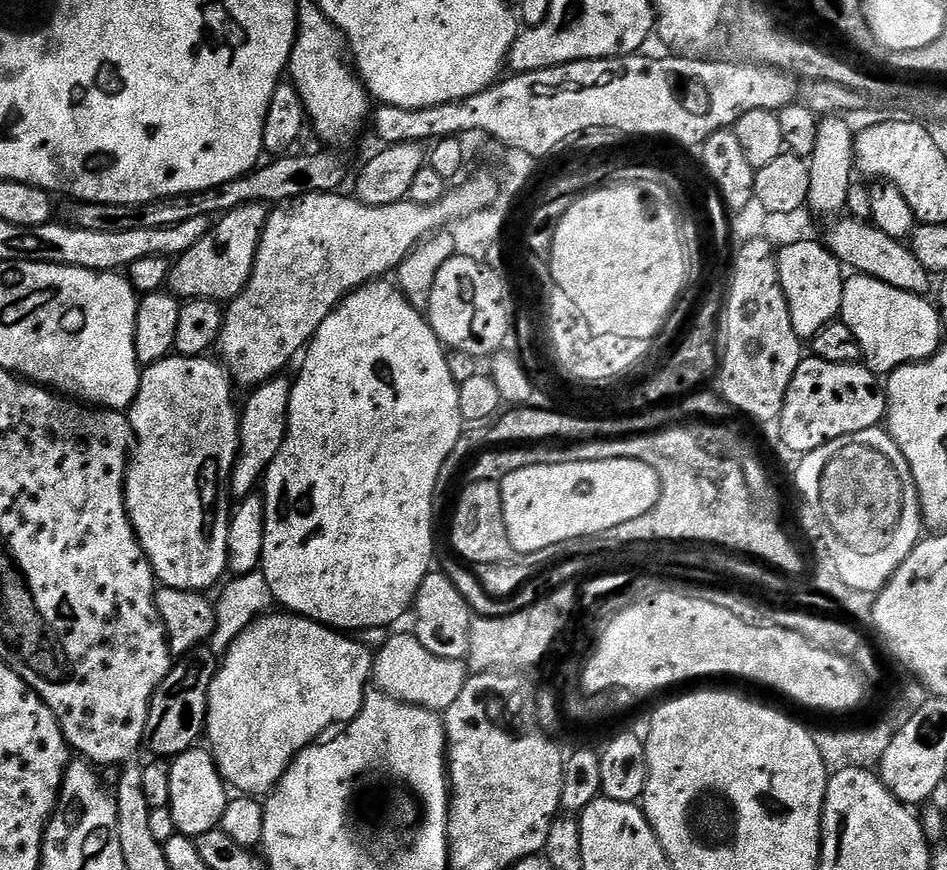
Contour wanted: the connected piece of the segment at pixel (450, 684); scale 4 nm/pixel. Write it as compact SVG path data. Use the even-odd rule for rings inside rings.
M392 634L375 653L371 679L385 692L385 697L400 700L403 704L429 708L431 712L443 714L448 711L450 706L454 706L454 698L458 698L458 694L462 694L464 683L468 681L469 675L470 669L464 660L438 658L438 654L430 654L430 650L426 650L426 646L422 646L422 642L418 642L418 638L414 634L408 634L408 636Z

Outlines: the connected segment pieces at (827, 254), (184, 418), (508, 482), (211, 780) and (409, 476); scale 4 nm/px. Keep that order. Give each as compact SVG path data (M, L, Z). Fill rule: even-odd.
M819 239L794 242L792 246L780 248L776 254L776 265L794 334L798 334L800 341L810 342L814 334L822 330L822 326L833 323L840 315L846 269L840 259Z
M173 354L167 356L165 360L159 360L147 365L140 373L140 385L138 394L134 398L131 408L127 409L126 415L128 423L132 426L134 437L134 451L128 461L128 474L124 478L124 505L128 511L128 517L132 523L132 529L136 531L137 538L140 539L140 549L144 551L144 556L150 562L152 572L157 581L163 587L177 588L187 592L204 592L221 583L228 572L228 522L230 519L230 481L232 478L232 467L236 465L236 458L240 454L240 413L238 400L232 397L234 381L232 373L224 367L219 359L211 355L202 356L182 356Z
M630 458L530 466L526 470L510 473L499 481L499 486L506 534L510 538L510 546L514 546L514 550L519 552L546 550L546 546L583 536L599 537L601 532L614 530L614 526L622 526L622 522L642 518L642 514L649 512L660 497L660 479L656 471L646 462Z
M193 746L187 752L183 752L181 756L175 757L168 770L170 802L167 807L172 811L177 833L193 838L219 829L220 819L230 799L229 789L220 776L216 763L212 761L211 751L201 748Z
M388 282L366 284L345 296L308 341L299 361L300 373L292 380L286 438L262 481L266 522L260 563L273 601L289 613L316 620L345 634L359 634L366 628L388 628L407 612L409 615L415 605L422 582L434 568L432 495L436 492L436 483L440 480L444 463L460 444L460 431L466 428L466 421L460 417L458 410L458 386L454 378L450 378L445 345L434 334L425 313L410 304L395 283L384 283Z

